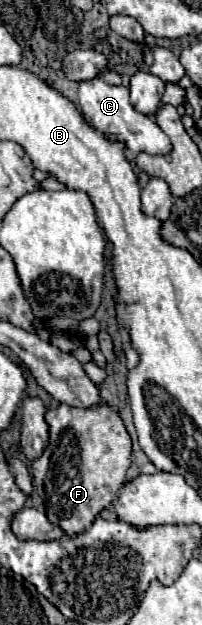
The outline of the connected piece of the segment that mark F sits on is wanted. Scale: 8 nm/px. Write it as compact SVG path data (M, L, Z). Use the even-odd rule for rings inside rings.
M108 402L96 404L92 408L76 408L68 404L60 404L58 408L46 410L46 422L50 426L50 442L44 448L44 454L32 462L32 480L34 488L46 504L46 514L50 522L58 524L66 534L80 534L88 524L94 522L100 510L108 508L114 496L120 492L126 482L126 470L132 464L132 442L122 416L116 406Z

